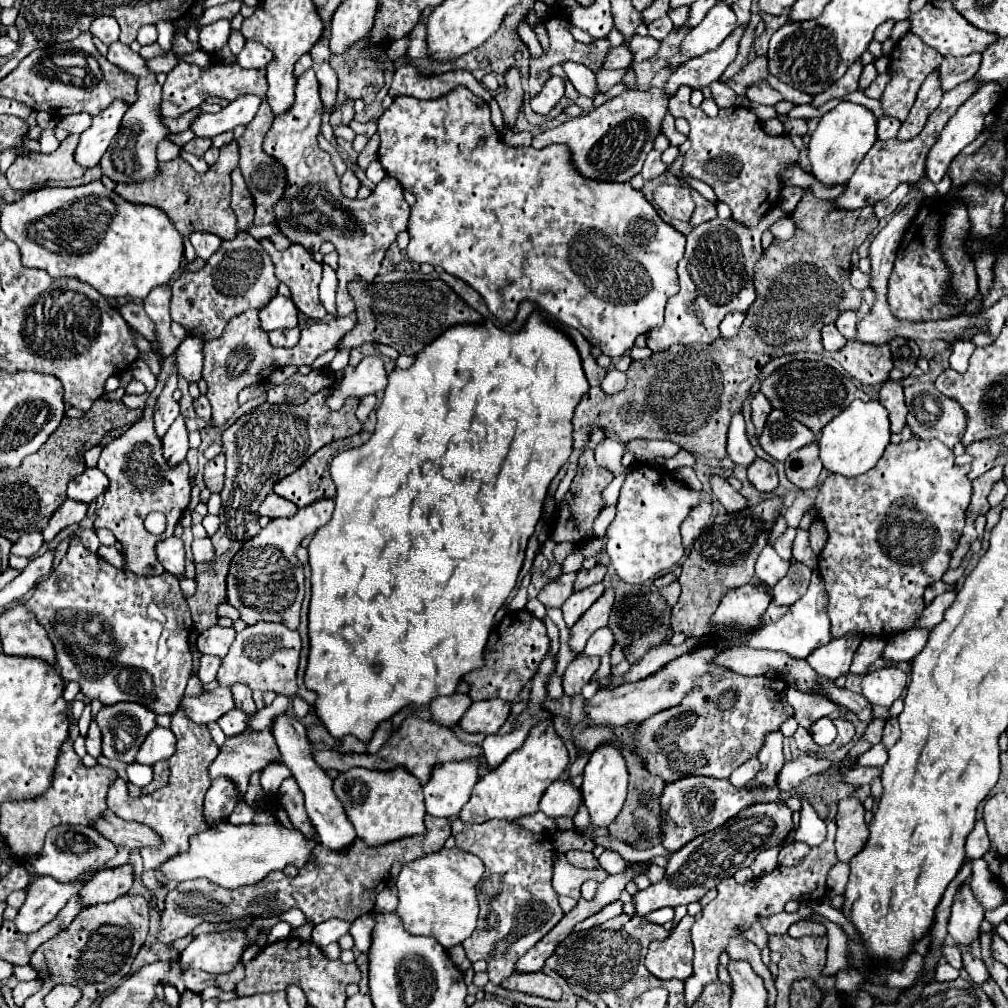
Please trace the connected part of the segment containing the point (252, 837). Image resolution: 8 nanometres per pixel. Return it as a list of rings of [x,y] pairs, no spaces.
[[[278,822],[248,826],[216,824],[210,830],[192,836],[188,852],[174,854],[158,870],[174,882],[208,878],[222,888],[240,888],[264,880],[264,876],[282,870],[286,864],[302,868],[310,860],[310,852],[316,844],[316,840],[306,840],[298,830],[288,830]]]

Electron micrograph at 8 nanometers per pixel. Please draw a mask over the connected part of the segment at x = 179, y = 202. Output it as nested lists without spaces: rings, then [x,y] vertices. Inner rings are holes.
[[[160,142],[158,146],[158,158],[162,172],[158,174],[158,180],[148,182],[136,182],[136,184],[118,184],[116,192],[136,204],[150,204],[166,212],[170,216],[172,224],[178,228],[182,236],[188,236],[194,230],[210,232],[220,236],[222,240],[232,240],[238,234],[236,216],[230,208],[230,170],[238,166],[238,148],[236,142],[224,146],[220,150],[220,158],[216,164],[210,166],[206,174],[198,174],[188,162],[184,162],[178,156],[178,148],[172,142]]]

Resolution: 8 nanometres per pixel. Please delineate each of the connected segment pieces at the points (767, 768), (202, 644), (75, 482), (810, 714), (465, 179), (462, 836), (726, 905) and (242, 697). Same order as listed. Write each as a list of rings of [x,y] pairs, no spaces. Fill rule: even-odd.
[[[770,732],[766,736],[764,748],[758,754],[758,760],[762,762],[760,772],[756,774],[756,780],[752,780],[752,784],[748,784],[746,788],[770,788],[776,786],[776,776],[780,774],[780,766],[784,766],[784,756],[782,756],[782,732]]]
[[[212,626],[208,630],[204,630],[198,636],[198,650],[202,654],[212,654],[218,658],[224,658],[232,640],[234,640],[236,632],[232,628],[220,628],[220,626]]]
[[[86,468],[80,476],[70,480],[66,496],[70,500],[90,504],[94,498],[104,494],[106,488],[108,488],[108,478],[98,468]]]
[[[788,684],[788,702],[794,708],[794,718],[798,722],[798,726],[802,728],[810,728],[818,718],[828,716],[832,712],[845,713],[846,708],[838,706],[836,702],[828,700],[826,696],[822,696],[820,692],[800,692],[800,688],[796,688],[796,684]]]
[[[458,86],[450,94],[438,98],[438,100],[416,100],[410,96],[398,96],[394,98],[392,106],[384,110],[384,114],[378,120],[378,134],[380,134],[380,150],[378,160],[384,166],[386,174],[396,178],[404,190],[410,190],[416,196],[416,204],[412,206],[410,220],[408,220],[408,234],[410,244],[406,248],[410,260],[418,264],[432,264],[434,268],[444,268],[448,274],[464,280],[468,286],[472,286],[486,302],[488,310],[504,324],[510,324],[516,318],[518,306],[522,300],[530,300],[538,304],[542,310],[546,310],[552,318],[560,320],[568,328],[576,328],[582,332],[582,336],[596,348],[602,350],[602,354],[610,358],[620,358],[630,352],[634,346],[634,340],[638,334],[646,334],[650,328],[660,326],[664,322],[664,306],[670,296],[678,292],[678,276],[676,276],[676,264],[680,262],[684,254],[684,242],[686,236],[676,232],[672,226],[660,220],[654,206],[644,198],[642,192],[634,190],[628,182],[616,184],[616,182],[596,182],[582,178],[576,168],[570,162],[570,150],[562,144],[548,146],[544,150],[536,150],[532,146],[520,146],[512,148],[502,142],[498,132],[494,130],[490,122],[490,108],[488,104],[474,96],[468,88]]]
[[[452,820],[452,836],[456,838],[456,846],[460,850],[472,852],[484,862],[484,876],[480,880],[480,892],[478,892],[478,902],[480,902],[478,926],[474,934],[462,942],[462,946],[470,962],[486,960],[490,982],[500,984],[506,976],[514,972],[516,960],[524,956],[538,940],[542,940],[556,926],[556,922],[560,922],[560,916],[564,916],[558,904],[558,894],[552,888],[552,860],[554,860],[552,836],[534,834],[520,824],[504,822],[504,820],[488,820],[484,824],[466,824],[462,820]],[[522,912],[526,912],[528,918],[526,930],[522,930],[518,924]]]
[[[836,802],[828,804],[826,814],[826,840],[820,846],[810,848],[808,856],[798,866],[778,866],[770,874],[750,880],[746,884],[738,884],[734,878],[724,878],[718,884],[718,896],[710,900],[702,908],[702,916],[696,916],[696,922],[692,926],[692,944],[694,944],[694,974],[686,980],[686,1004],[694,1004],[704,988],[704,984],[716,980],[716,966],[718,966],[718,954],[726,950],[728,940],[732,936],[744,936],[750,942],[754,942],[758,948],[768,946],[768,934],[760,926],[760,918],[778,914],[784,910],[784,904],[788,900],[800,900],[810,902],[814,898],[826,896],[826,872],[838,862],[834,854],[834,834],[836,834]],[[746,922],[750,924],[750,930],[738,932],[736,924]]]
[[[234,684],[230,690],[232,690],[232,698],[234,698],[236,708],[240,708],[240,710],[244,710],[248,714],[256,712],[256,706],[252,702],[252,692],[250,692],[250,688],[246,684]]]

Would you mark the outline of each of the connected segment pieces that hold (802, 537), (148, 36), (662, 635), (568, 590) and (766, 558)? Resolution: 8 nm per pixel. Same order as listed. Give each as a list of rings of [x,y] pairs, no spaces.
[[[798,530],[798,536],[792,546],[792,560],[808,566],[810,570],[816,570],[816,554],[812,552],[812,548],[808,544],[808,532],[804,532],[804,530]]]
[[[144,26],[144,28],[140,28],[140,32],[138,32],[138,42],[140,42],[140,46],[154,44],[156,38],[158,38],[156,26]]]
[[[608,566],[608,574],[604,578],[604,586],[606,586],[606,590],[612,588],[616,592],[616,604],[612,608],[612,616],[608,618],[608,628],[612,630],[614,640],[622,646],[626,660],[630,664],[636,664],[636,660],[640,660],[644,656],[644,652],[648,652],[652,646],[666,642],[666,630],[670,626],[670,606],[658,594],[658,588],[652,582],[644,582],[638,586],[626,584],[626,582],[618,580],[614,568],[610,568],[610,566]]]
[[[576,572],[572,574],[562,574],[560,578],[552,580],[550,584],[546,584],[542,588],[542,592],[538,594],[538,600],[544,606],[554,606],[560,608],[564,604],[564,600],[574,592],[574,580],[576,580]]]
[[[766,546],[758,560],[756,560],[756,576],[766,582],[768,586],[774,586],[780,578],[784,578],[784,574],[788,572],[790,568],[790,562],[788,560],[782,560],[772,546]]]

